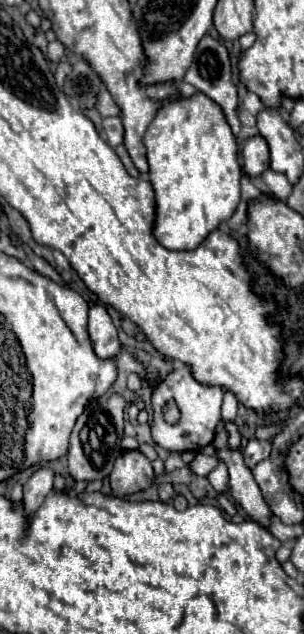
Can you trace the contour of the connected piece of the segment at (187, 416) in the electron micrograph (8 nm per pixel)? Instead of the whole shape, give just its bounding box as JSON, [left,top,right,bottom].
[151,366,223,452]

